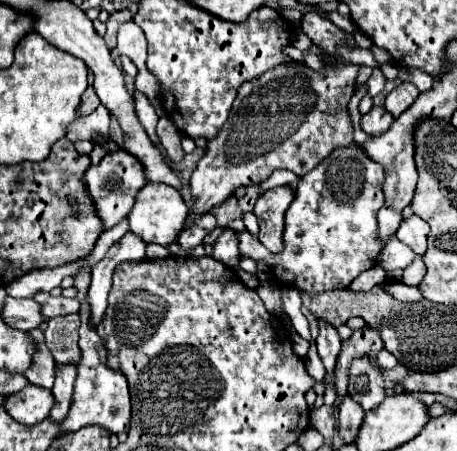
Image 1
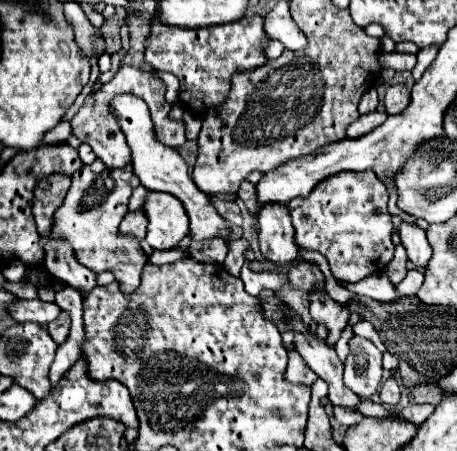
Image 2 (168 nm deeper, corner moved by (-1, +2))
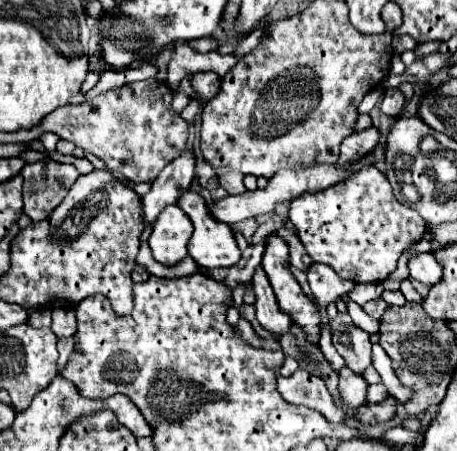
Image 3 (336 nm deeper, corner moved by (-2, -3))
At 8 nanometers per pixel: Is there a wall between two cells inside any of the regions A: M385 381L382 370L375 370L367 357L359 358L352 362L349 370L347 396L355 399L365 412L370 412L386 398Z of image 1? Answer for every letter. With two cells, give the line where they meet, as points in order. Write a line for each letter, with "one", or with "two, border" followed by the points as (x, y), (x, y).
A: one

